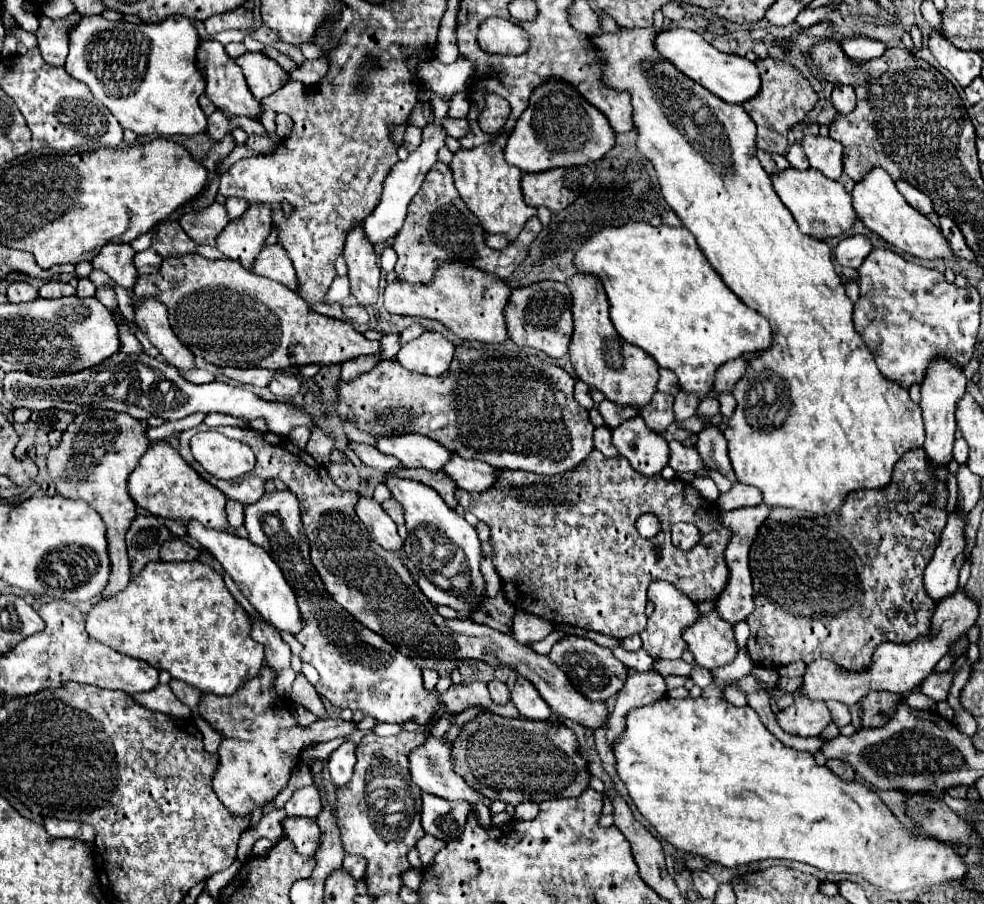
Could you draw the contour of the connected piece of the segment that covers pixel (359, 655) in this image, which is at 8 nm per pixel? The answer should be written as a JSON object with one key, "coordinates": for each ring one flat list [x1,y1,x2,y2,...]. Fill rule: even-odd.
{"coordinates":[[275,489,273,493,265,493,257,503,247,505,245,529,249,533,249,541,263,547,273,557,273,561,281,567,285,579,297,593,297,603,305,625,301,633,295,635,295,639,303,645,299,657,319,671,321,679,315,689,335,707,361,711,363,715,369,715,379,723,415,721,423,725,441,705,447,707,449,715,463,713,471,707,481,707,505,717,521,717,513,703,509,703,507,707,493,703,489,699,485,681,451,685,445,693,437,693,437,689,427,691,423,685,421,667,417,667,409,657,401,655,381,635,363,627,345,609,341,609,325,591,323,581,311,565,309,543,303,535,303,523,299,517,299,501,293,493,289,493,287,489]]}

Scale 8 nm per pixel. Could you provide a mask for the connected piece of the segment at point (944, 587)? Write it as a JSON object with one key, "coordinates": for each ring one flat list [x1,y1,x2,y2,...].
{"coordinates":[[959,513,949,515,947,527,935,549,935,557,925,569,925,591,933,599,933,603,939,603,941,599,957,591,959,569,965,563,965,555,963,555,965,525,967,525,967,517]]}

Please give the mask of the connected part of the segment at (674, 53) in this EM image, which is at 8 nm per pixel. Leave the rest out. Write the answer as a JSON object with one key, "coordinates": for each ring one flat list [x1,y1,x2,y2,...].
{"coordinates":[[669,29,663,31,655,41,657,51,667,57,679,71,683,71,687,77,701,83,705,89,709,89,713,95,723,99,725,103,741,105,747,99,753,99,757,91,761,91,761,77,757,71,757,65,749,61,747,57,729,55,717,51,713,45,709,45,703,35,689,31,689,29]]}

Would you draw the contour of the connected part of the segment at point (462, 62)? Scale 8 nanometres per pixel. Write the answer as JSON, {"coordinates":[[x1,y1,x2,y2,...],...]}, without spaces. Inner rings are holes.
{"coordinates":[[459,57,451,65,445,65,437,59,429,59,421,63,421,67,417,67,417,77,421,79,421,83,429,91,435,91,445,99,451,99,451,95,465,91,465,87,471,81,471,75,473,75,473,63,469,63,463,57]]}

